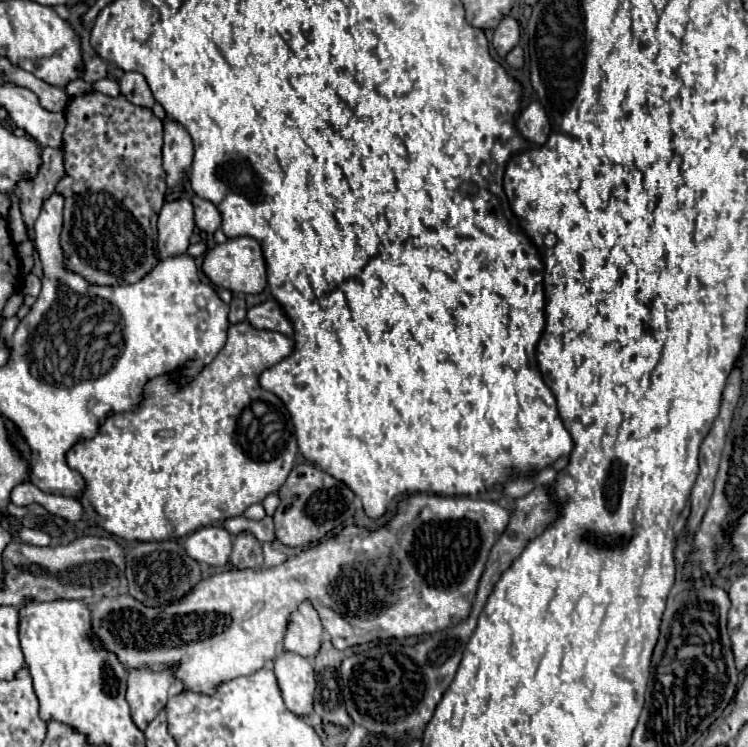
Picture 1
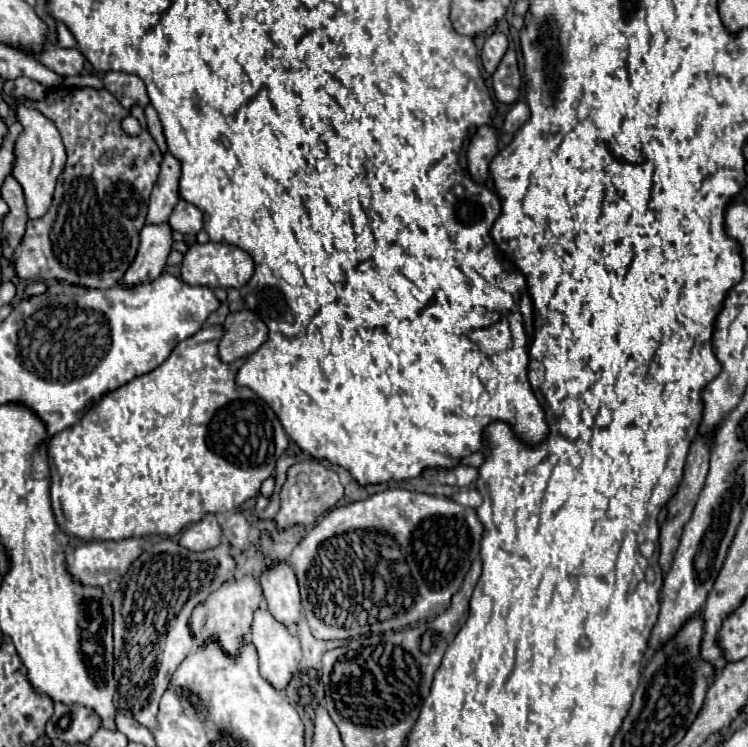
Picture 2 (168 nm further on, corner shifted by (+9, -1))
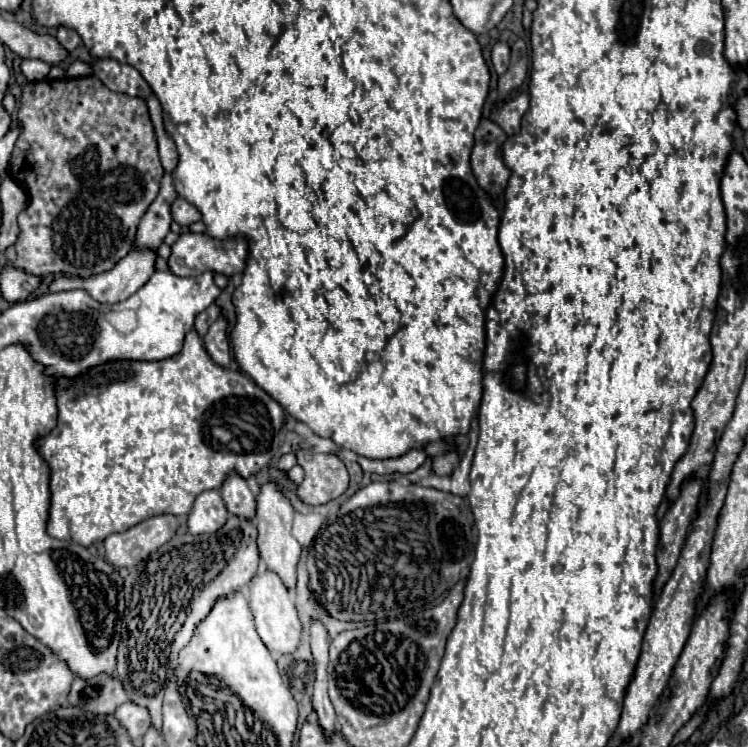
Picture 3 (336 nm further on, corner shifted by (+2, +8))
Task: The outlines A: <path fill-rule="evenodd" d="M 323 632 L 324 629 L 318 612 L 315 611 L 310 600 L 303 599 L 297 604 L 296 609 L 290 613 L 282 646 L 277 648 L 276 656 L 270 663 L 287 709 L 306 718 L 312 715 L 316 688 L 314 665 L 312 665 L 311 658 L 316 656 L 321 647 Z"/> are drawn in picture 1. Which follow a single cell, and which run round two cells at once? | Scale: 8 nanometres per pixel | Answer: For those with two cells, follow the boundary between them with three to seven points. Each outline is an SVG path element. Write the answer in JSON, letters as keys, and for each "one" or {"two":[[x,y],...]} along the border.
{"A":{"two":[[282,646],[296,652],[310,658]]}}

